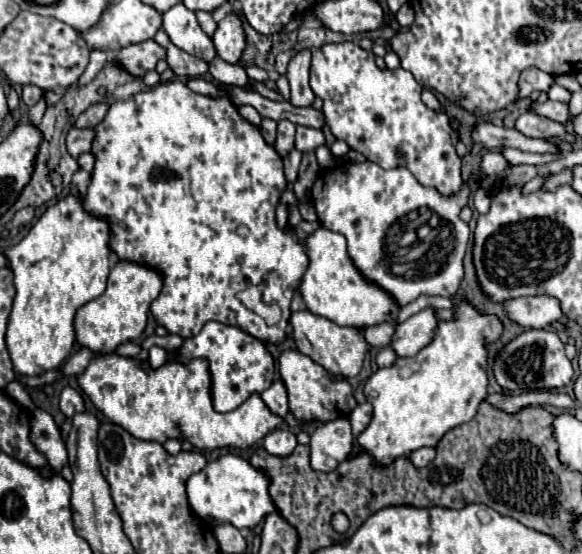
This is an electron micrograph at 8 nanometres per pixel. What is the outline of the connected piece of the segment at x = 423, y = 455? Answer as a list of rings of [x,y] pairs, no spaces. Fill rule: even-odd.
[[[422,447],[422,449],[416,449],[410,453],[410,461],[416,465],[416,467],[424,467],[432,461],[434,457],[434,449],[432,447]]]

